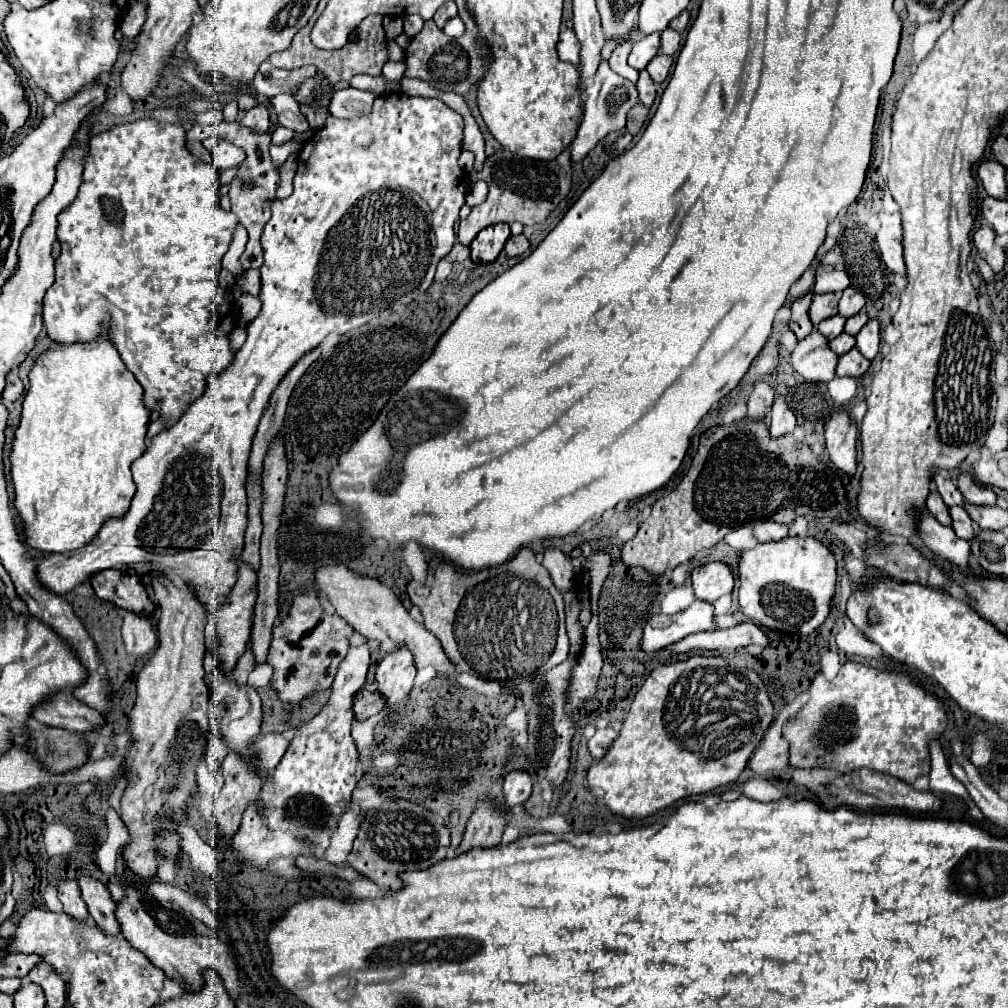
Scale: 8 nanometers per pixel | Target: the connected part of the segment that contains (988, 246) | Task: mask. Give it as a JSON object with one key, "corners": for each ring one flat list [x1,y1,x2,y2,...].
{"corners":[[984,223,984,225,974,233,974,245,976,245,976,249,978,249,978,255,998,273,998,271,1006,265,1006,253,1004,253,1002,247,996,245,994,237,996,237,994,229]]}

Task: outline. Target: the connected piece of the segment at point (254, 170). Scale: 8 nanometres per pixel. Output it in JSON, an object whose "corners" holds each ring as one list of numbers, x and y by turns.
{"corners":[[238,121,234,123,220,123,216,127,216,137,218,139,224,139,224,141,230,141,238,147,242,147,246,151,246,159,244,163,240,165,240,171,238,175,234,177,234,181,230,183,230,201,232,201,232,211,238,215,240,223,244,225,244,229,248,231,248,245,246,245,246,251,242,253,240,261,242,261,242,267,244,269,258,269,262,265,262,247,260,247,260,235,262,235,262,229,264,225,268,223,270,219,270,205,274,201,274,193,276,193,276,187,278,187,278,167,274,167,274,163,270,161,270,155,268,155,268,147,270,147,270,135,256,135,254,131,246,129,246,127,240,127]]}

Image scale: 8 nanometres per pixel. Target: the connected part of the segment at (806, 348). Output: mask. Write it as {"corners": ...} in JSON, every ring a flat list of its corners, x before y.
{"corners":[[814,327,806,339,798,341,796,349,792,351,792,367,806,381,828,383,836,377,838,355,832,353,828,341,824,341,824,337,816,331,818,329]]}

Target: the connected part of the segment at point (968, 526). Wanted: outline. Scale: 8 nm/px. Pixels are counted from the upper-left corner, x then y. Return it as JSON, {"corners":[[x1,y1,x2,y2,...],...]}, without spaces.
{"corners":[[952,507,950,515,952,515,952,529,954,529,954,533,960,539,972,541,972,537,976,537,976,529,974,529,974,525,972,525,966,509,964,507]]}

